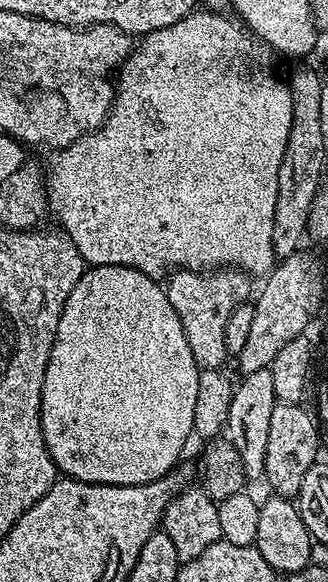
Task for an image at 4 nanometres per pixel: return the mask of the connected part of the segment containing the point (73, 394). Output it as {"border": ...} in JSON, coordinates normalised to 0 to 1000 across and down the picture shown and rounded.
{"border":[[[287,457],[259,462],[238,488],[226,488],[226,502],[213,502],[201,515],[201,529],[189,529],[189,550],[177,550],[165,598],[152,598],[152,619],[140,625],[140,646],[128,653],[128,749],[174,809],[244,828],[277,828],[287,835],[430,835],[527,813],[573,751],[582,754],[591,746],[591,694],[604,687],[610,639],[613,634],[591,619],[591,605],[579,605],[579,591],[567,591],[555,550],[543,550],[543,536],[530,536],[530,522],[518,522],[509,497],[479,479],[393,457]]]}

